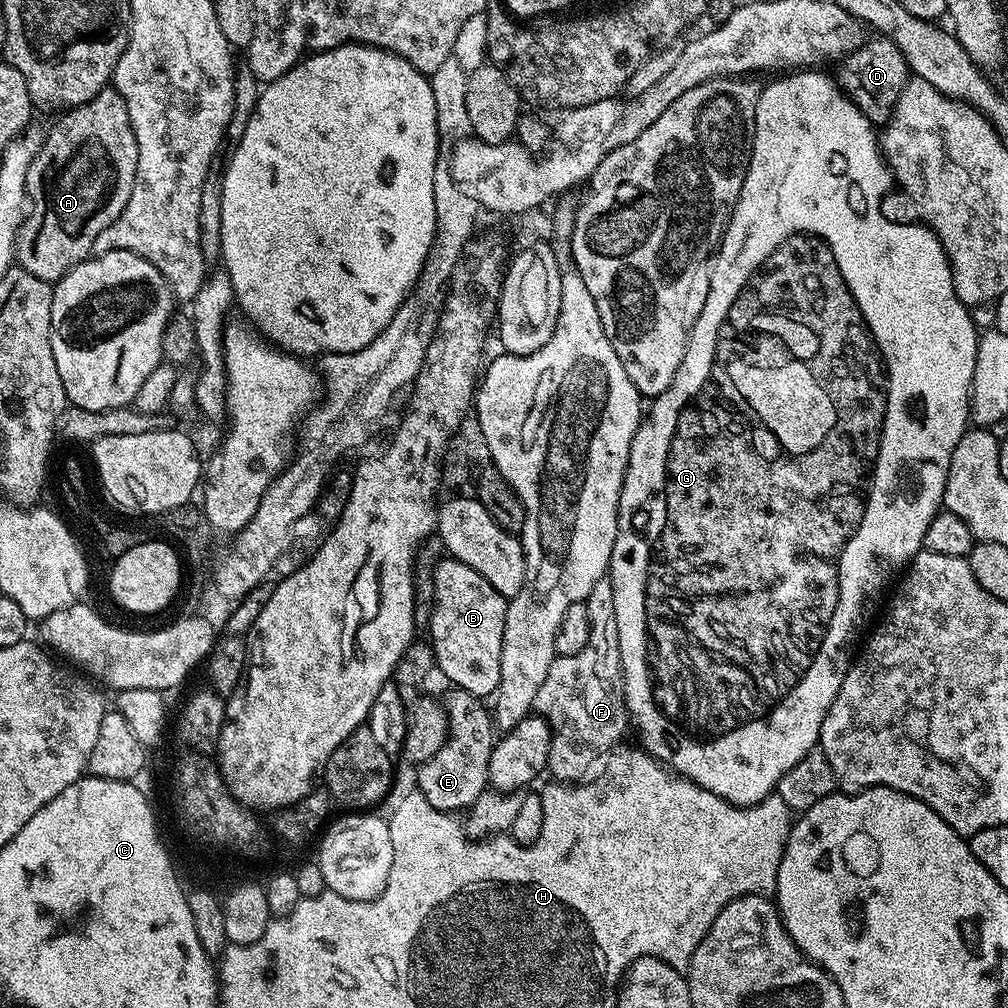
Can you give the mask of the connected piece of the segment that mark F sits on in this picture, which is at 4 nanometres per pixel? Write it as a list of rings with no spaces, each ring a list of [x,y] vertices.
[[[607,578],[594,582],[594,590],[590,590],[584,605],[586,614],[590,614],[590,642],[586,642],[586,646],[578,650],[578,654],[557,656],[550,662],[550,670],[546,670],[546,678],[538,690],[534,709],[535,715],[541,716],[552,728],[547,771],[552,772],[553,781],[571,785],[583,781],[589,775],[587,772],[596,763],[599,765],[608,753],[621,743],[620,735],[630,728],[630,717],[624,697],[622,658],[618,650],[618,618],[614,614],[612,583]]]

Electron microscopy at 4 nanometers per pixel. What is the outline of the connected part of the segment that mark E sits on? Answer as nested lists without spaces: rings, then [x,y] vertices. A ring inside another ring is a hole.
[[[458,687],[451,689],[452,693],[448,697],[443,697],[442,703],[446,714],[448,715],[448,741],[442,746],[442,750],[438,750],[438,754],[434,754],[432,758],[424,764],[419,765],[415,769],[416,784],[415,787],[423,792],[426,802],[430,802],[430,806],[434,806],[439,812],[447,812],[449,814],[459,813],[461,810],[471,808],[472,803],[484,793],[489,787],[488,767],[490,766],[490,754],[494,743],[494,716],[481,697],[470,694],[466,690]]]

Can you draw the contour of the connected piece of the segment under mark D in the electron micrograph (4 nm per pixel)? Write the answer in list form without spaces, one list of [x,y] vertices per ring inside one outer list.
[[[868,38],[858,50],[848,53],[839,61],[840,69],[834,72],[834,79],[840,88],[866,114],[866,118],[874,126],[887,124],[896,108],[902,90],[908,85],[910,73],[908,63],[898,50],[898,46],[887,38]]]

